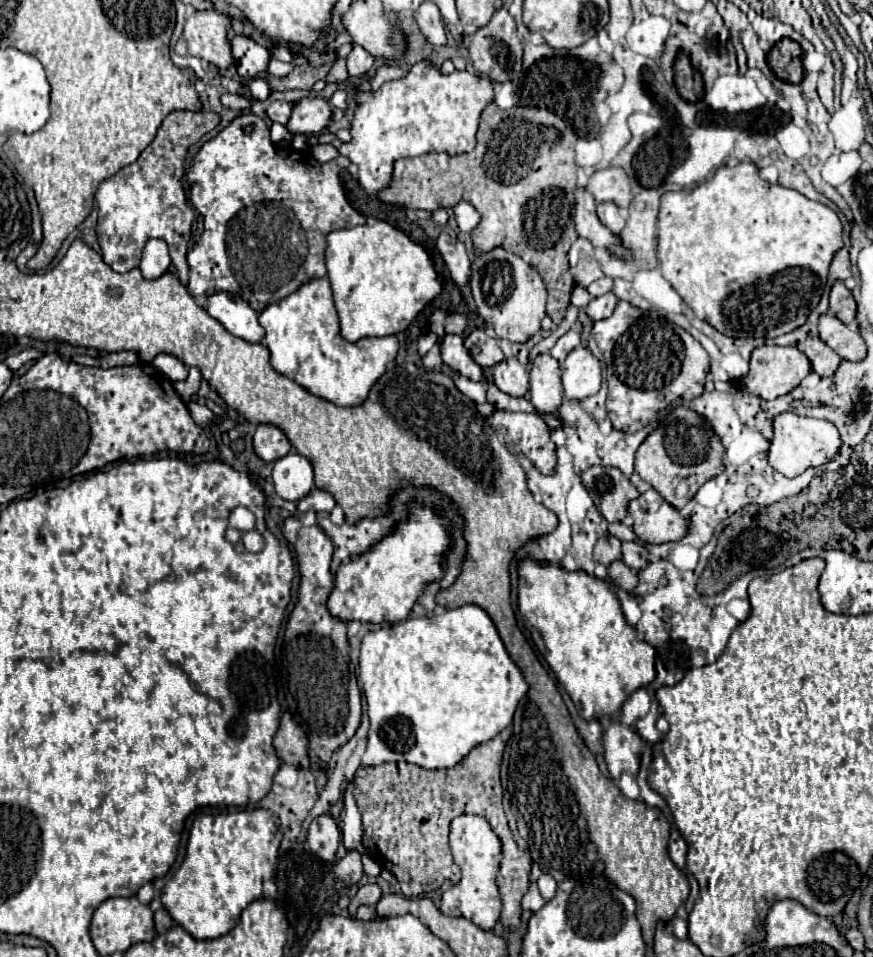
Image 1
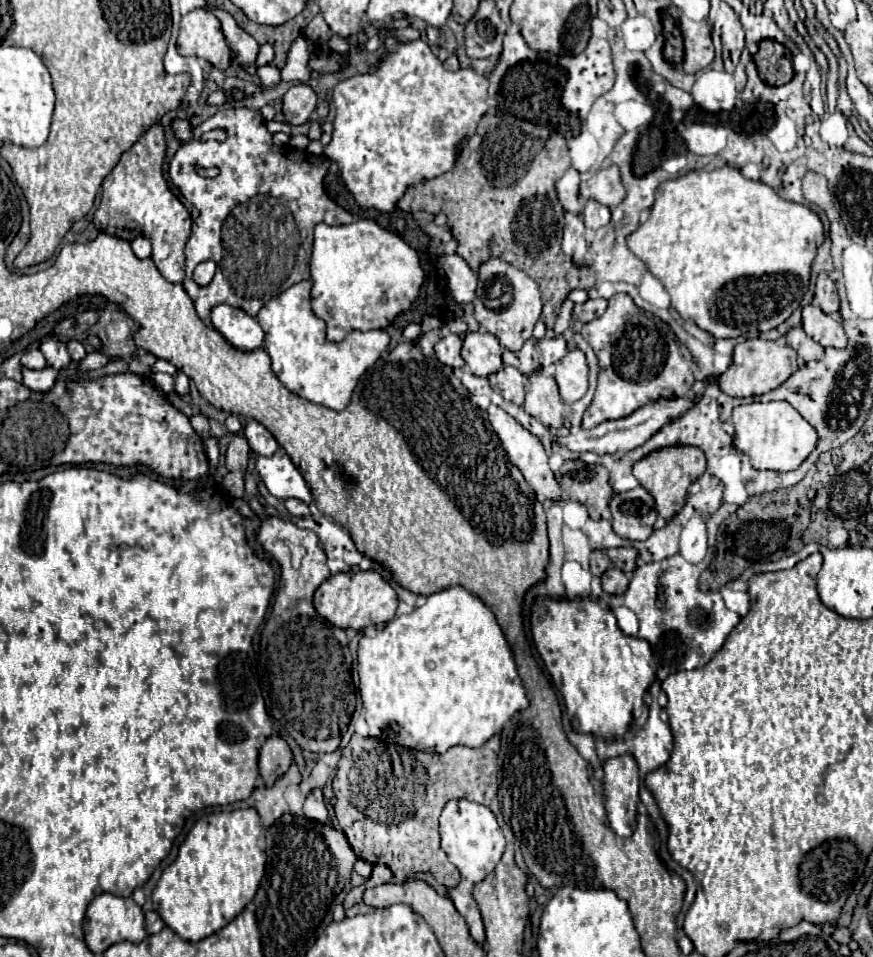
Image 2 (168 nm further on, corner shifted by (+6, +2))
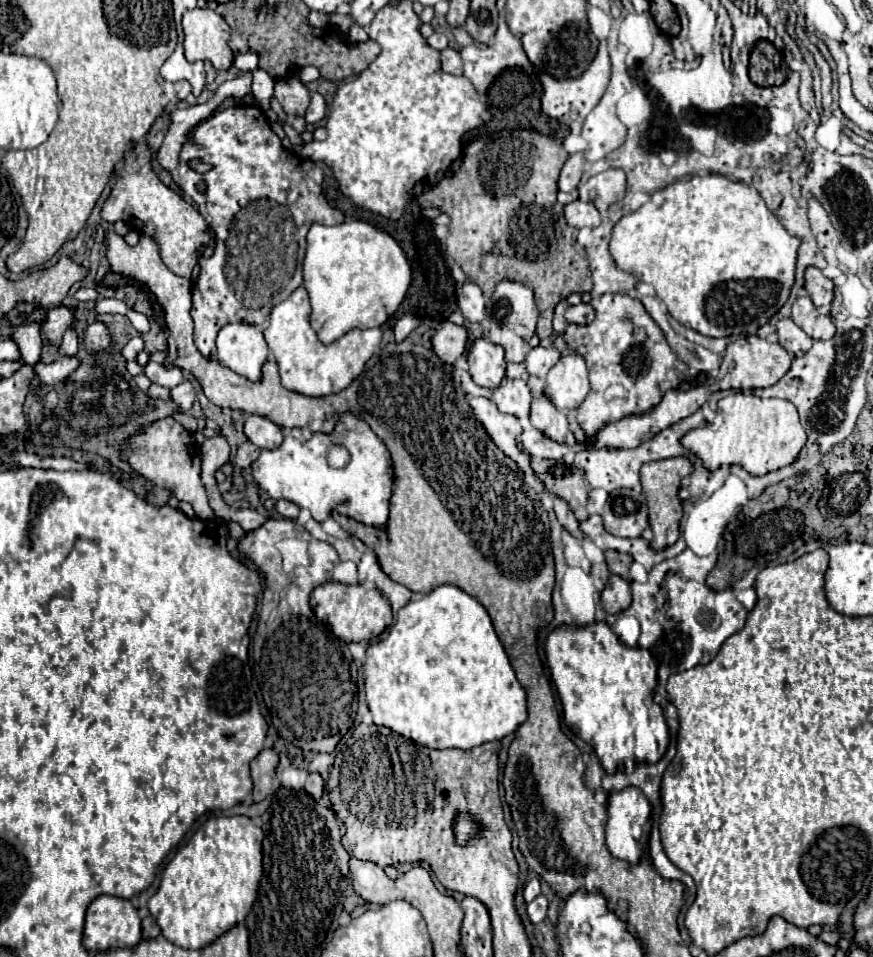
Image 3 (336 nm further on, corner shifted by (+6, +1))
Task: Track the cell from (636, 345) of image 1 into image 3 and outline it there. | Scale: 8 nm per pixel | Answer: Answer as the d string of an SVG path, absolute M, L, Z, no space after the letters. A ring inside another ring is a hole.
M604 294L590 302L596 318L588 326L568 324L564 342L578 352L590 370L590 392L578 408L578 424L594 436L606 424L626 416L642 416L652 410L660 398L688 378L688 366L668 346L658 324L648 316L644 304L628 294Z

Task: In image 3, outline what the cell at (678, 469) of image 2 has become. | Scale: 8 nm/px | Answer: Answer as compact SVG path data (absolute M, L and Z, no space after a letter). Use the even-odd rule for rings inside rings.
M682 456L648 462L640 470L642 490L646 494L646 502L650 508L648 520L650 520L650 528L652 528L652 540L650 540L652 550L664 550L664 548L672 546L680 536L678 522L682 518L682 502L678 500L678 490L680 490L680 480L684 476L690 476L690 472L692 472L692 462Z

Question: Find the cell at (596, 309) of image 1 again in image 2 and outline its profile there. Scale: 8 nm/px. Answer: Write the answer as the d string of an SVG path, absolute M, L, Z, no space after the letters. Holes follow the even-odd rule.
M588 299L586 303L574 307L574 317L580 319L582 323L588 323L598 319L606 311L606 307L608 307L606 299Z

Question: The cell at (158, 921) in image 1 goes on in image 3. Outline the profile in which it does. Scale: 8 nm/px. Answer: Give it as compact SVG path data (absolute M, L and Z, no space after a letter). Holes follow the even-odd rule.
M146 916L146 918L142 920L142 938L144 938L144 940L150 940L150 938L156 938L156 936L160 936L160 928L158 928L158 924L154 922L152 916Z

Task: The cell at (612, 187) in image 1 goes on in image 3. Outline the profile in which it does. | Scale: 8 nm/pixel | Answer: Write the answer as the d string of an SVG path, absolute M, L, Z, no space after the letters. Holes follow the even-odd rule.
M610 168L610 170L604 170L596 176L592 176L586 182L586 186L588 186L588 190L598 192L598 196L592 198L592 202L600 212L606 212L610 204L620 202L624 198L624 194L626 194L626 174L620 168Z

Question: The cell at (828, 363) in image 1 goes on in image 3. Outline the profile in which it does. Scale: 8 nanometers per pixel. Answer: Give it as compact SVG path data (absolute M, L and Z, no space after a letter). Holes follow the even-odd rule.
M790 318L778 320L776 334L778 334L780 346L784 346L790 354L804 354L812 346L812 338L806 336L806 332L798 328Z

